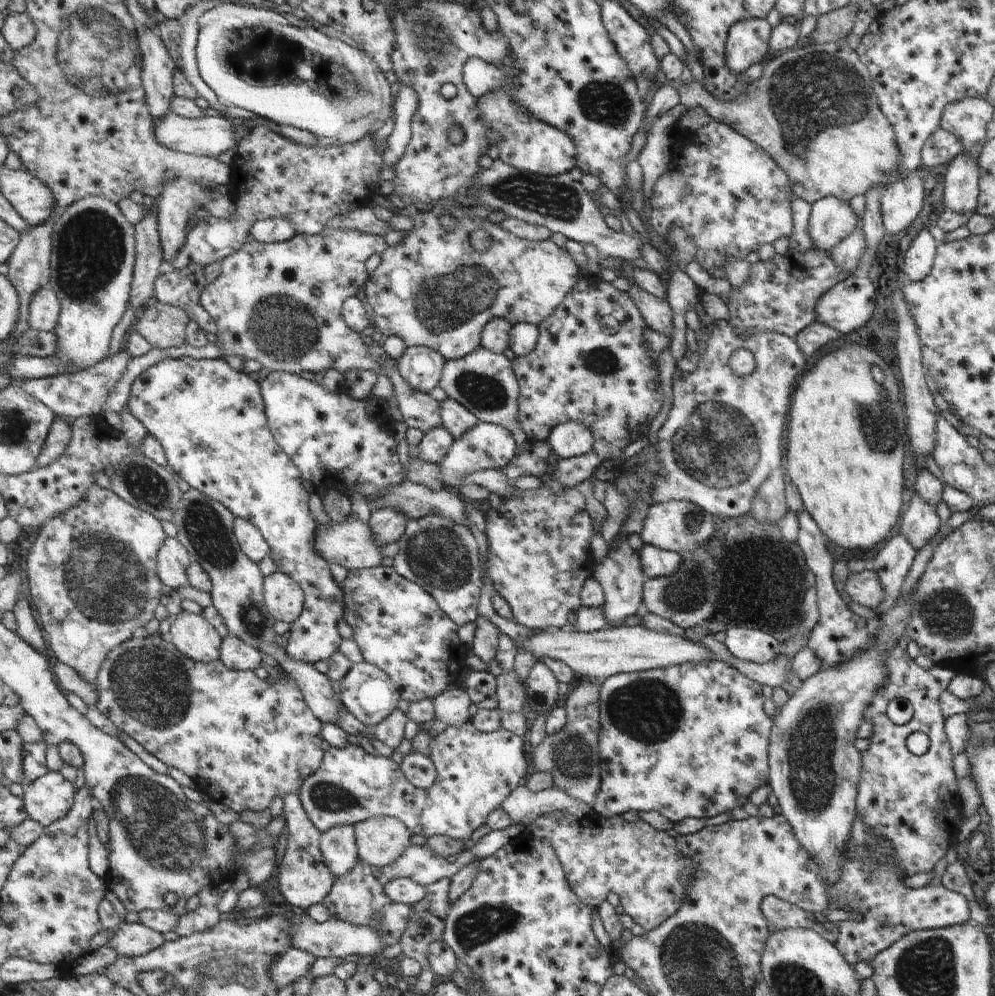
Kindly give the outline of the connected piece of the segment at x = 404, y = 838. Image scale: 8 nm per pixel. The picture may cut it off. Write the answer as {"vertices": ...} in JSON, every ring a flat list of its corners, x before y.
{"vertices":[[391,816,361,822,353,826,353,830,359,860,373,868,383,868,401,860,413,836,413,832,409,832,401,820]]}

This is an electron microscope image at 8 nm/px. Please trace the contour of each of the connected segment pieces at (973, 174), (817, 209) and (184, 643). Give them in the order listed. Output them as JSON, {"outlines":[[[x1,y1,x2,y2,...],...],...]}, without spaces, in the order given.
{"outlines":[[[959,154,947,164,943,176,943,204,955,214,973,214,979,198,979,168,977,162]],[[825,196,811,204,807,232,817,250,833,250,859,228,859,216,849,208,849,202,837,196]],[[183,612,171,620,171,626,173,628,167,638,177,650,181,650,181,654,201,664,213,664,221,660,225,640,217,628,205,620,205,616]]]}

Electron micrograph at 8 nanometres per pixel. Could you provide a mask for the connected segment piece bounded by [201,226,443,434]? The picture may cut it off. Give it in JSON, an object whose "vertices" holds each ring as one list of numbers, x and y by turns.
{"vertices":[[325,226,321,234,299,234,289,242,275,242,275,244,261,244,251,242,245,244,237,254,229,256,221,264,221,278,207,286,207,290,201,296,201,306,209,316,217,322,217,346,219,352,213,352,209,356,213,358,227,358,227,356,239,356,241,360,253,360,261,364,269,374,273,372,287,372,301,376,301,372,321,374,337,370,343,376,351,370,373,370,377,376,387,376,395,390,397,408,403,414,403,426,419,428,425,434,435,428,437,424,443,424,441,408,435,398,431,398,427,392,421,392,413,388,409,380,399,370,399,360,389,356,371,356,367,342,363,342,361,332,351,330,343,316,343,304,349,300,349,296,355,296,359,292,359,286,367,286,371,274,365,268,365,262,371,254,383,256,387,250,387,242,379,234,361,232,355,228,333,228]]}

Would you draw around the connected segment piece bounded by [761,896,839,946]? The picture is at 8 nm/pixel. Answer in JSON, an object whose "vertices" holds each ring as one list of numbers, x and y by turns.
{"vertices":[[773,896,765,898,761,902,761,914,767,922,771,922,769,926,775,932,781,930,811,930,817,936,821,936,823,940,827,940,831,946,835,944,839,932,835,928,835,924,829,924,823,914,807,914,803,910,799,910,797,906,791,906,787,902,781,902]]}

